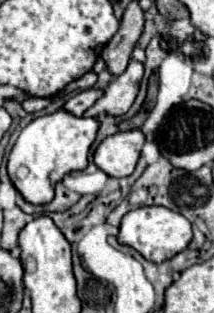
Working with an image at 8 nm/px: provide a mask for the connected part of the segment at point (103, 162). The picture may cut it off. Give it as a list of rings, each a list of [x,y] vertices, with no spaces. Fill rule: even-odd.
[[[140,130],[116,132],[102,140],[94,152],[94,164],[108,176],[130,176],[140,158],[144,146],[144,134]]]

